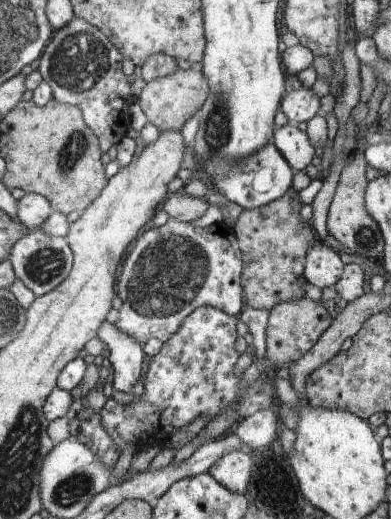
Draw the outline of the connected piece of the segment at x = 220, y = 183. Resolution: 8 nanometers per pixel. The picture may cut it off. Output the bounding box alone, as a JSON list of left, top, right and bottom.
[197,142,295,209]

